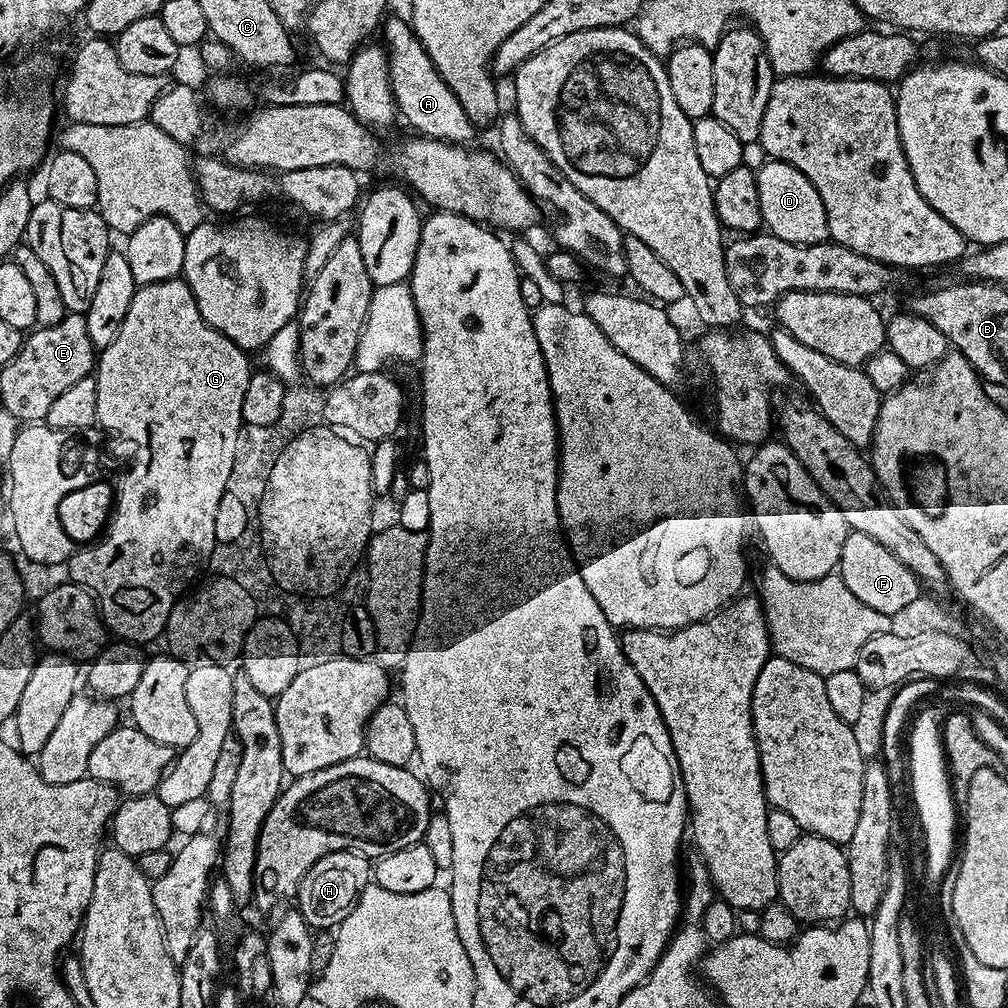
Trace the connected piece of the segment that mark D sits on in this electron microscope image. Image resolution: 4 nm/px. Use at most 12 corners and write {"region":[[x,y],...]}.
{"region":[[765,159],[755,173],[767,231],[795,244],[829,239],[806,174]]}

